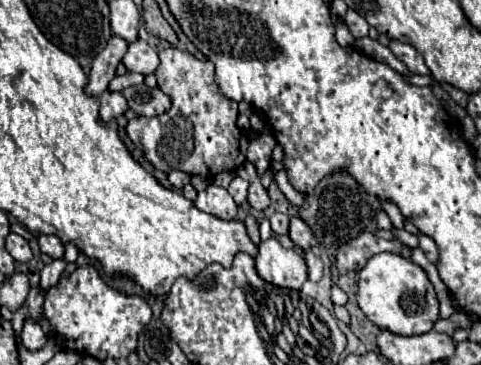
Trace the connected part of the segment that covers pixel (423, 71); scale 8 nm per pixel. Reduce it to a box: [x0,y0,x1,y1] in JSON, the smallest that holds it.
[390,41,430,75]

